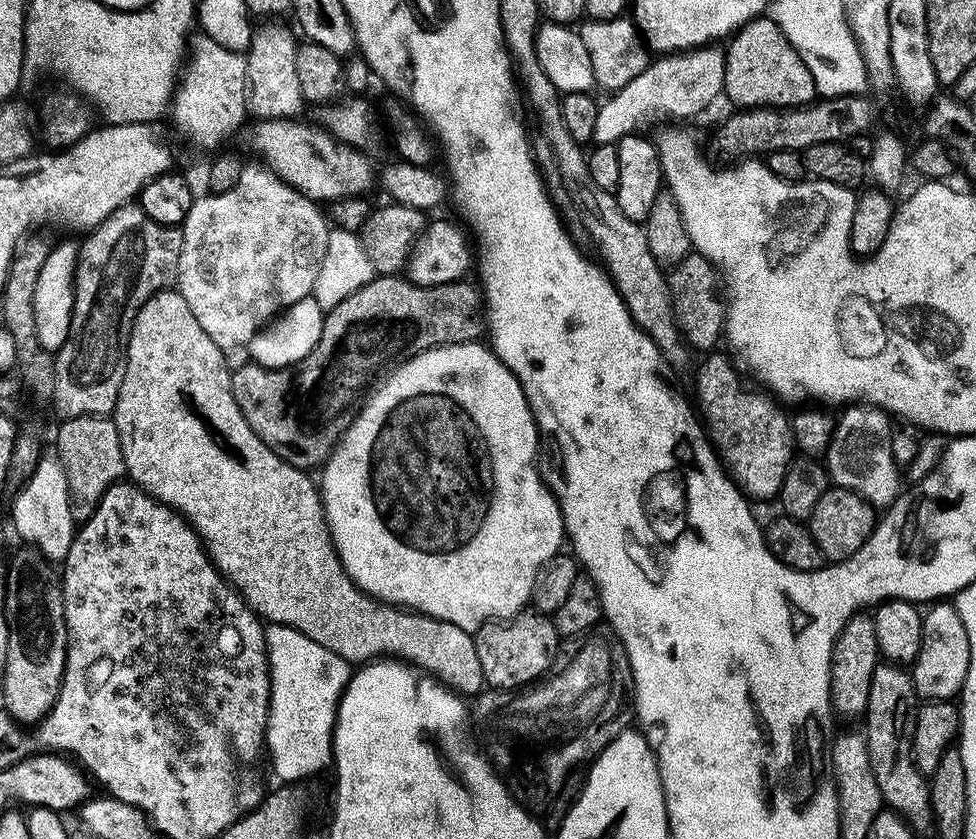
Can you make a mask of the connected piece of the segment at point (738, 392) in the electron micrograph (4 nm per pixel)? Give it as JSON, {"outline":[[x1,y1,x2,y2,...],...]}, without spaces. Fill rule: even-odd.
{"outline":[[720,350,705,356,708,357,696,368,695,403,706,425,709,439,727,475,735,480,737,488,745,496,753,501,775,501,782,490,786,470,794,459,789,413,784,413,785,409,763,387,747,379,744,381,740,377,741,369,731,359,728,361]]}

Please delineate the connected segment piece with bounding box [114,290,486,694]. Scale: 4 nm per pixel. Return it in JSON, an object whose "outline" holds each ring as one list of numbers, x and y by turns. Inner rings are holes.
{"outline":[[179,290,156,292,141,306,132,327,132,337,128,343,128,361,114,413,127,479,150,493,154,499,162,501,163,504,169,504,175,512,180,513,195,528,204,548,208,551,208,557,212,559,212,563,215,564,218,571,224,575,224,579,243,596,244,601,251,606,253,612,265,621,297,628,298,631,314,638,322,646,326,646,332,652,337,652,353,666,360,666,365,662,375,662,381,658,395,658,423,670,427,675,436,677,441,684,447,684,449,688,460,694,469,694,468,692,476,692,480,687,485,687,482,662,478,658,473,633,462,630,445,620,428,616,424,612,409,610,403,606,377,600,376,597,369,596,367,592,360,589,348,577,340,561,340,556,336,552,336,545,332,542,332,536,328,533,328,521,324,518,324,502,318,491,317,481,311,480,308,477,311,475,305,469,295,468,293,464,286,462,278,454,274,454,274,450,270,450,270,446,266,446,266,442,262,442,262,438,258,438,258,434,254,434,250,422,246,422,246,418,234,398,232,372,230,367,228,368,228,360,224,356,227,356,225,349,217,346,214,338,210,338,210,334,206,334,206,330,202,330,202,326,198,324,198,318,194,316,190,306,186,304,186,298,182,298],[176,444,180,444,181,450,184,451,184,460,188,464,183,464,180,461,180,448]]}

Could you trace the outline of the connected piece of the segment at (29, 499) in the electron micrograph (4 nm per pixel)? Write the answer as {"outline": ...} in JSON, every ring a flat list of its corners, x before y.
{"outline":[[41,458,32,474,18,488,12,500,10,519,18,526,18,537,36,548,53,562,62,562,68,556,73,538,78,531,77,521,72,519,72,503,68,497,68,479,59,459]]}

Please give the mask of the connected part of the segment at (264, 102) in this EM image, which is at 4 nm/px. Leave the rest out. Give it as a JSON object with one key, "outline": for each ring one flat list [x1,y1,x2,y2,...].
{"outline":[[264,22,252,34,252,45,246,53,248,66,247,111,256,120,287,120,301,115,300,107,306,104,302,94,302,86,298,86,298,70,294,66,298,40,292,37,292,32,284,22]]}

